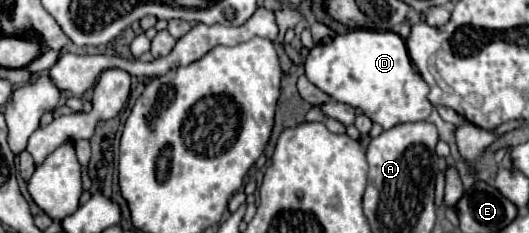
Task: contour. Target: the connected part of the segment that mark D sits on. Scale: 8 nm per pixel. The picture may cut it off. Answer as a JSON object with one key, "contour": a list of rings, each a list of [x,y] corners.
{"contour":[[[350,30],[324,46],[314,46],[304,62],[306,78],[332,100],[360,108],[372,122],[390,130],[398,124],[426,120],[432,112],[428,84],[414,70],[406,42],[396,32]]]}

